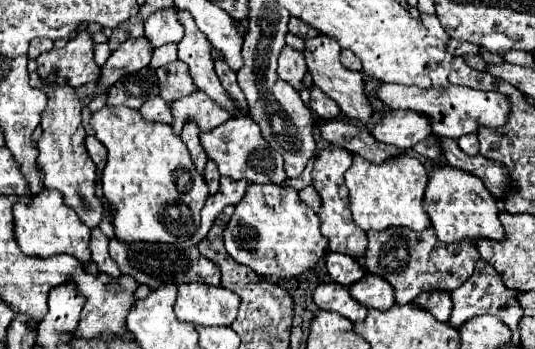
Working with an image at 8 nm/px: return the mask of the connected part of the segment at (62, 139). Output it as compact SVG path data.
M31 72L29 76L31 76L31 86L43 88L49 96L47 108L41 116L43 136L37 142L37 150L39 150L37 166L39 166L43 186L59 190L63 194L65 206L73 208L85 226L97 228L99 222L103 220L103 204L95 194L97 166L89 158L89 154L85 154L85 148L83 148L83 140L85 140L85 130L81 126L83 104L71 86L59 86L59 88L51 86L53 76L49 76L47 82L41 82L35 72Z

